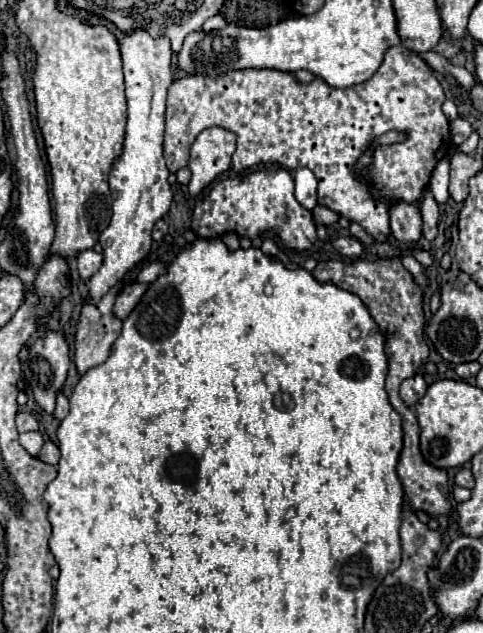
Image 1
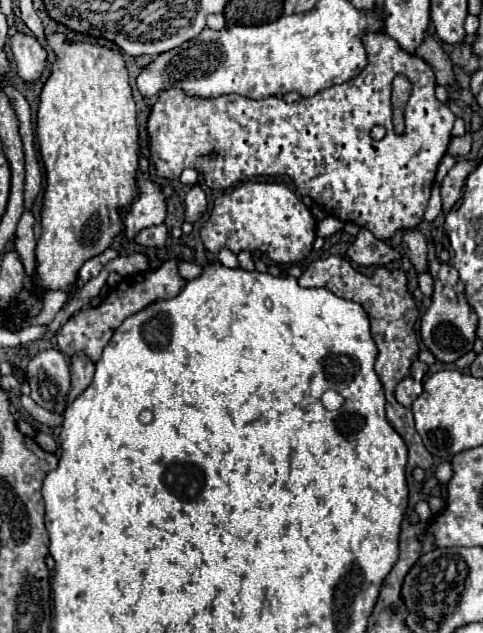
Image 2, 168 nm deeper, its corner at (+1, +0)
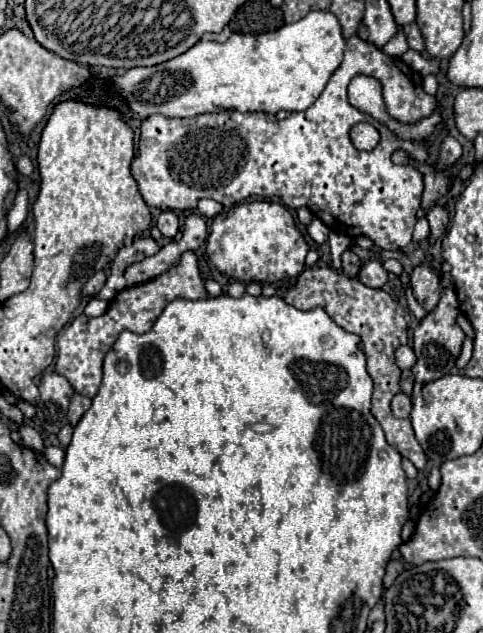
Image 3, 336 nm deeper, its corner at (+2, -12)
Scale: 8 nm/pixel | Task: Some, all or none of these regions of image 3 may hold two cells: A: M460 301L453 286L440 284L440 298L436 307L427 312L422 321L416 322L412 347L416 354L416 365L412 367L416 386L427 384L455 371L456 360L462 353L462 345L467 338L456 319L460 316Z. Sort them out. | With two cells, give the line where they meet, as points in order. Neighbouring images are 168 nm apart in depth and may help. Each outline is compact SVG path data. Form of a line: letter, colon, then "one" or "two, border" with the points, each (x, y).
A: one

